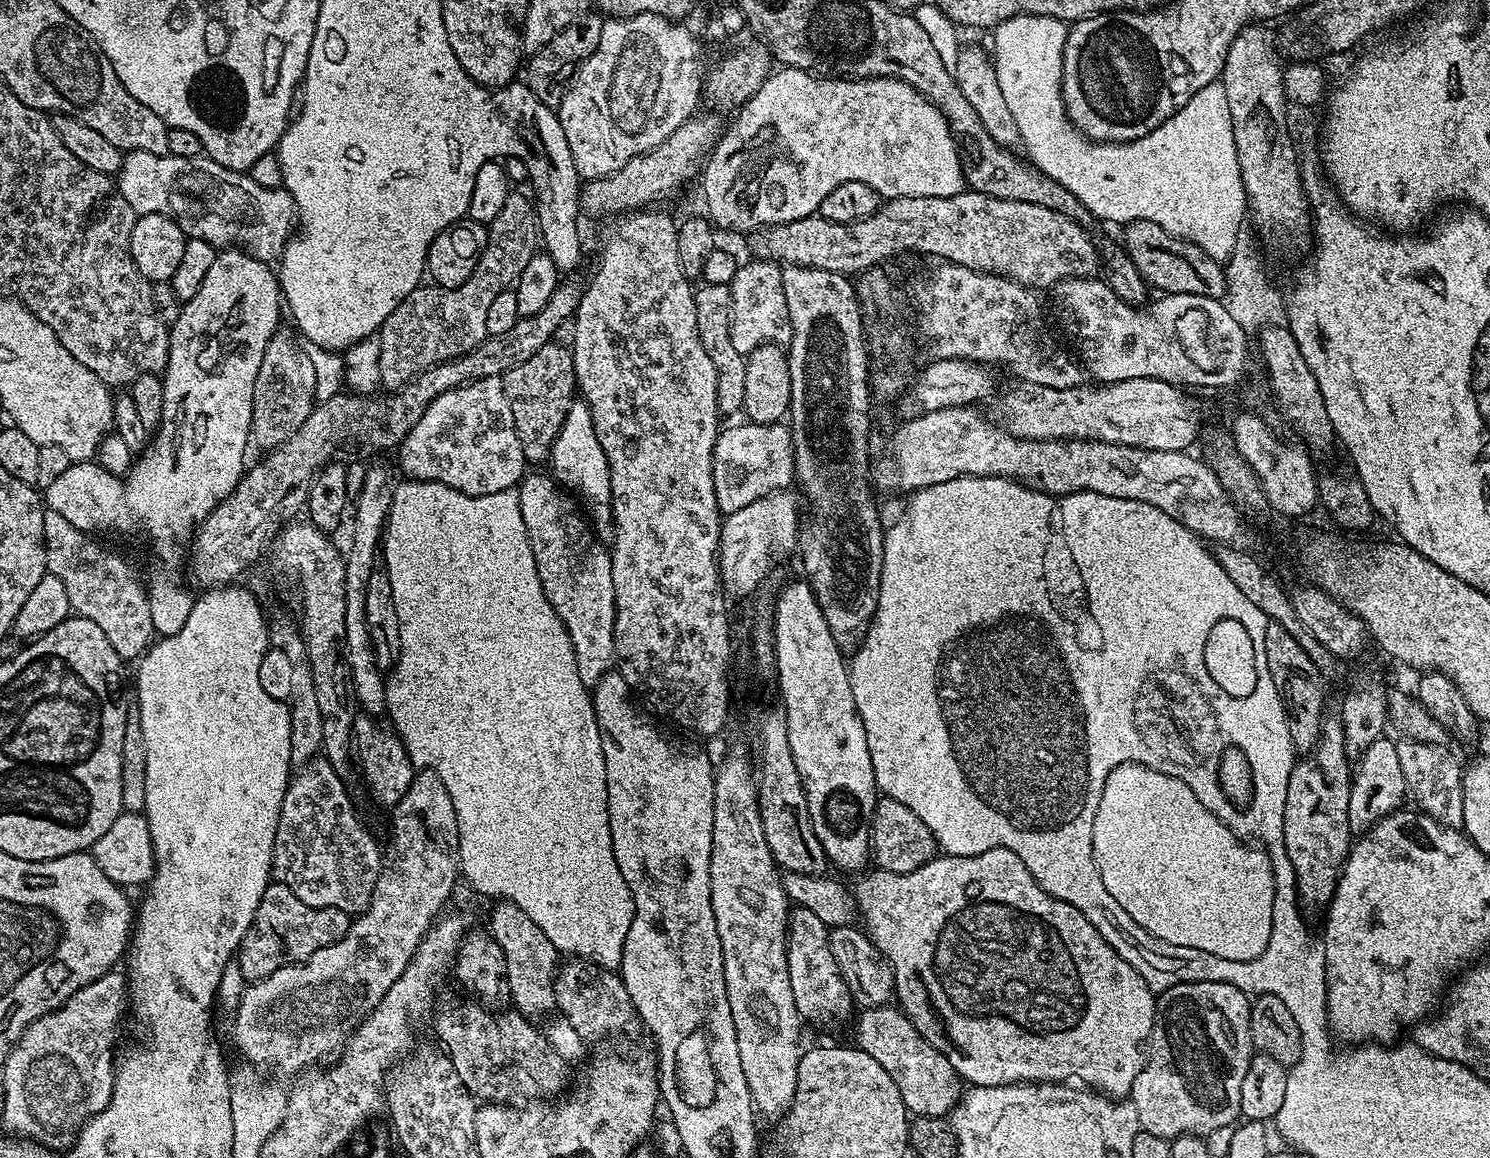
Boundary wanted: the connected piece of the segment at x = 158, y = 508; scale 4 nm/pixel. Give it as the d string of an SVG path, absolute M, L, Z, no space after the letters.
M236 246L225 247L217 251L214 263L210 266L210 271L206 274L206 279L202 281L202 286L194 298L190 298L181 307L178 322L170 325L168 333L168 365L164 367L162 381L164 389L162 390L162 416L160 427L154 432L154 439L145 447L144 451L139 453L138 459L126 473L126 479L118 476L111 476L105 468L100 467L96 462L72 462L69 463L66 474L59 478L54 478L50 486L46 489L46 504L51 511L62 514L70 526L74 526L79 532L89 534L100 534L96 532L117 532L120 536L132 536L135 532L141 532L146 539L152 543L152 548L156 551L156 556L164 564L176 568L180 564L180 559L185 559L185 545L193 539L193 533L203 522L203 520L215 508L231 494L238 482L245 473L246 462L244 455L250 449L250 433L252 430L252 403L257 400L254 394L254 382L258 378L258 366L262 366L262 354L266 354L266 346L270 338L281 327L280 308L282 312L282 293L280 291L280 282L275 271L272 272L267 263L262 260L256 260L249 252L245 252Z

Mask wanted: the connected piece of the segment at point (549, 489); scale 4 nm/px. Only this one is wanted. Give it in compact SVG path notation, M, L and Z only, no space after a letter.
M528 474L521 480L516 490L523 521L526 523L527 537L534 553L539 581L547 600L555 608L559 620L566 626L567 636L575 650L575 665L578 676L585 687L595 687L597 681L615 663L613 626L616 620L612 557L609 549L597 540L585 517L579 512L577 503L549 475Z

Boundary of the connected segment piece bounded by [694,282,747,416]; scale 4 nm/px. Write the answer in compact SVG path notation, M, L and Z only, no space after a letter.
M701 283L695 289L696 321L698 322L698 338L710 354L710 362L714 362L714 370L718 374L718 394L716 407L721 413L732 416L739 413L743 406L745 393L746 364L742 354L734 350L734 342L730 342L730 318L732 317L732 289L727 284Z

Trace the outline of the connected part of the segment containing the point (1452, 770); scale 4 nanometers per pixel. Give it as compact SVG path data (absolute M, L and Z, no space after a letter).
M1409 743L1400 754L1405 789L1416 799L1415 807L1423 815L1431 816L1446 828L1463 829L1462 816L1462 764L1447 751L1447 747L1434 744Z

